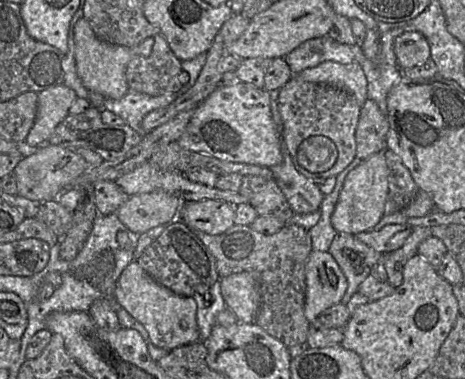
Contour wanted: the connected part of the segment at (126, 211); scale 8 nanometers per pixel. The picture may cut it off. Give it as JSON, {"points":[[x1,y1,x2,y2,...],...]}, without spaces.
{"points":[[163,191,129,196,116,212,125,227,143,234,152,228,181,220,184,200]]}

